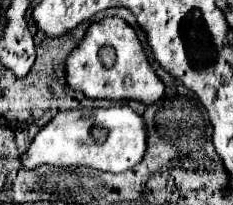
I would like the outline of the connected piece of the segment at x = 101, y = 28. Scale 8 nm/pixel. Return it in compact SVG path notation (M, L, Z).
M105 17L87 29L85 37L69 53L65 61L65 73L67 85L73 91L81 91L89 99L139 101L143 105L151 105L165 91L165 85L147 61L137 33L119 17Z

